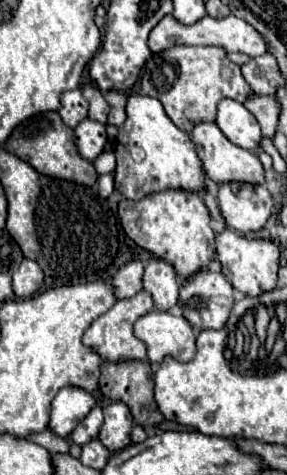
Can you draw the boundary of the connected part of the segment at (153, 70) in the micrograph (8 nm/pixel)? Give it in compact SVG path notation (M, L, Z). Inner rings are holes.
M172 47L160 55L152 55L150 61L146 61L140 85L140 91L156 97L170 121L186 133L190 133L196 123L214 121L220 99L232 97L246 103L252 97L252 89L242 77L240 67L226 57L222 47Z

